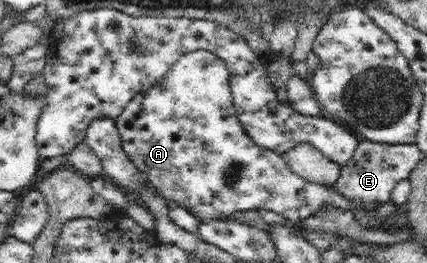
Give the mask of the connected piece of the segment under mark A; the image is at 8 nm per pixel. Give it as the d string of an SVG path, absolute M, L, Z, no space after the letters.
M198 49L179 58L160 82L136 94L126 104L115 120L122 149L137 170L147 175L153 188L158 189L164 199L172 199L176 205L186 207L201 223L230 217L233 211L257 208L282 214L292 223L304 221L322 206L352 211L354 205L334 187L316 185L298 177L276 151L258 146L246 134L235 113L230 87L229 70L222 58L209 50Z

